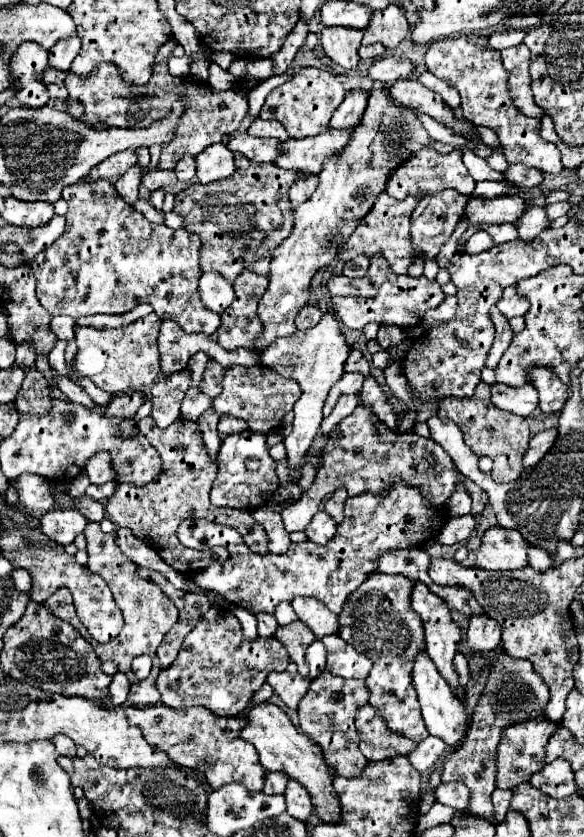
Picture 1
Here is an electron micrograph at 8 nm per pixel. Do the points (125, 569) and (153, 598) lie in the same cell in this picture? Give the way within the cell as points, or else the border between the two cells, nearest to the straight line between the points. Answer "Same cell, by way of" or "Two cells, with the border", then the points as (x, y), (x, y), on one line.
Same cell, by way of (134, 588)

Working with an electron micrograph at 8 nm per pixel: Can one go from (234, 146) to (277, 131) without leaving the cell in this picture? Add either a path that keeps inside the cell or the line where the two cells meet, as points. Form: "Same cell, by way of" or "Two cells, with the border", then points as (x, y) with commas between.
Two cells, with the border (247, 133), (251, 136), (261, 138), (271, 137), (272, 139), (282, 141)

